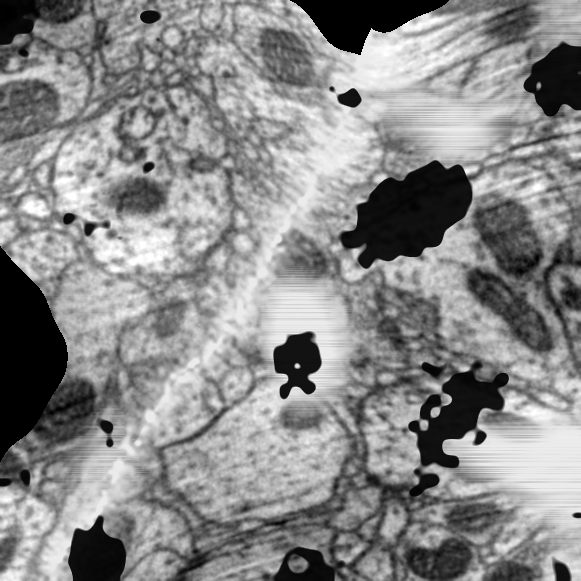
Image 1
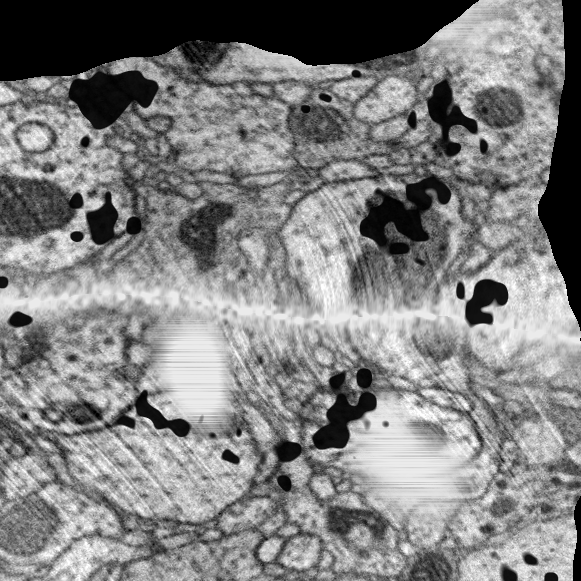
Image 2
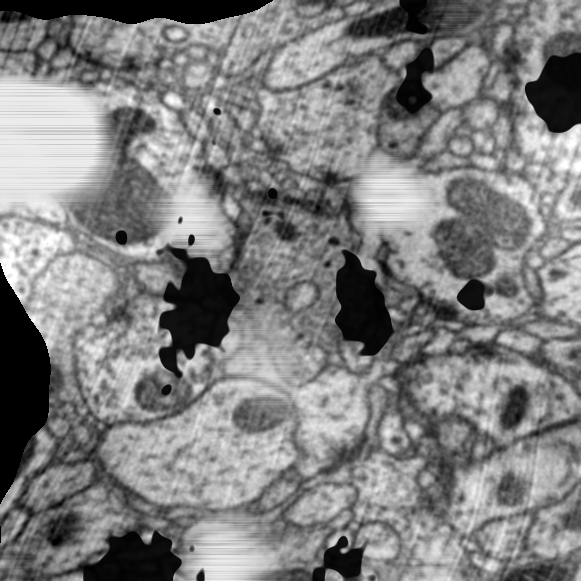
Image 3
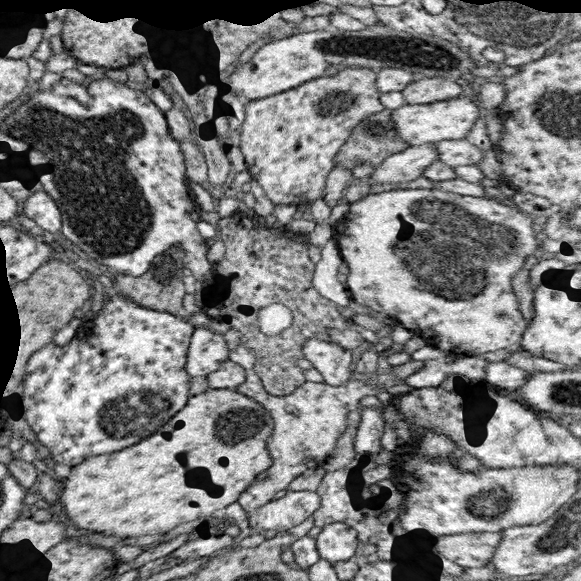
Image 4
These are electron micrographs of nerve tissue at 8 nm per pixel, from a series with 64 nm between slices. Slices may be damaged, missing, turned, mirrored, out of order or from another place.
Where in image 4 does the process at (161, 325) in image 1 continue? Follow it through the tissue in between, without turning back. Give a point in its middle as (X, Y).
(160, 288)

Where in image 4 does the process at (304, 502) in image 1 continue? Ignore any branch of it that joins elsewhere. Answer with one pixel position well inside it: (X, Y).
(209, 455)

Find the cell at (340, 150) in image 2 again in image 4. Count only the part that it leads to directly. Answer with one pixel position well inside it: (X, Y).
(370, 142)

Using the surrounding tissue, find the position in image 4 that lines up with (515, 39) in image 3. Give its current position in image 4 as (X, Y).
(513, 96)

